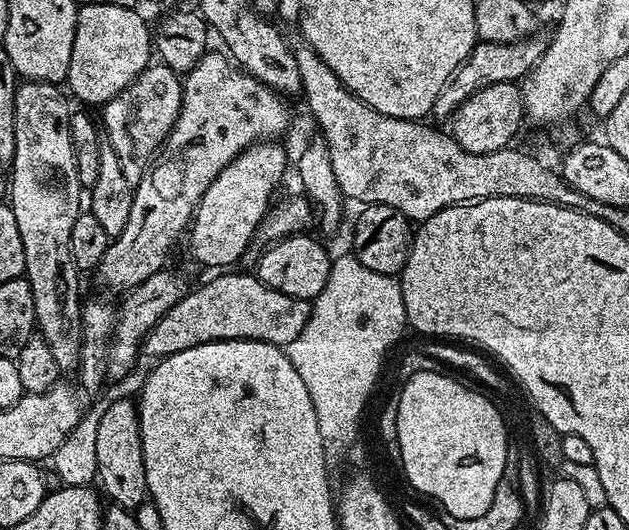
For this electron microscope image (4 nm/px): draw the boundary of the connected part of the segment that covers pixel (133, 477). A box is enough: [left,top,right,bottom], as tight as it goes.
[96,398,147,509]

